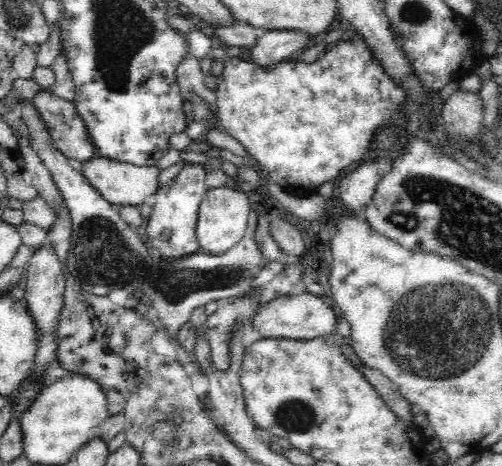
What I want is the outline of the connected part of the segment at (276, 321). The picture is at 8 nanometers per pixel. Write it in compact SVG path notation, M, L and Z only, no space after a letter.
M303 292L300 295L284 295L262 305L249 324L262 338L310 341L317 337L329 336L334 331L337 318L330 306L321 297Z

